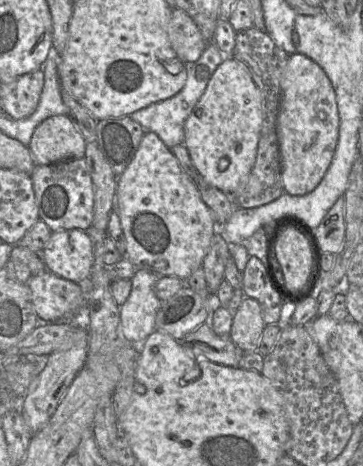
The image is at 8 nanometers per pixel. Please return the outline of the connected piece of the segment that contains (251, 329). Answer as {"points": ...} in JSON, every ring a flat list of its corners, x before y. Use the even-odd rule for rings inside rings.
{"points":[[245,297,233,317,229,337,244,353,257,352,264,328,260,304]]}

